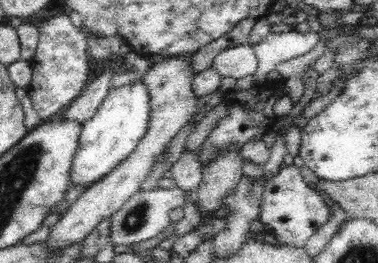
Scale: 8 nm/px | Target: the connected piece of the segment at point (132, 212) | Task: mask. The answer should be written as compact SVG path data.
M178 187L172 190L155 188L134 193L111 217L109 241L115 246L120 246L120 244L134 244L158 236L171 224L170 210L182 207L184 202L186 202L186 191Z

